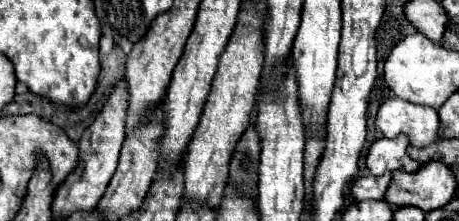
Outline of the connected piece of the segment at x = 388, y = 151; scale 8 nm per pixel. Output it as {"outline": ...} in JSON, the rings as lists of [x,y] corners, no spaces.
{"outline":[[[399,135],[395,139],[377,139],[367,153],[367,167],[371,175],[383,175],[383,171],[407,171],[415,173],[421,165],[407,155],[409,139]]]}

